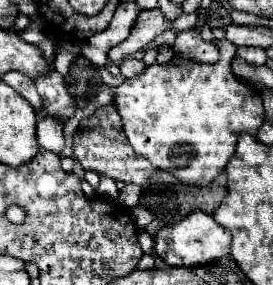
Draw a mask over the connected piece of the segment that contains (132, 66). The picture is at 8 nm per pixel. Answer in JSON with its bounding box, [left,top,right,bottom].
[120,58,146,78]

